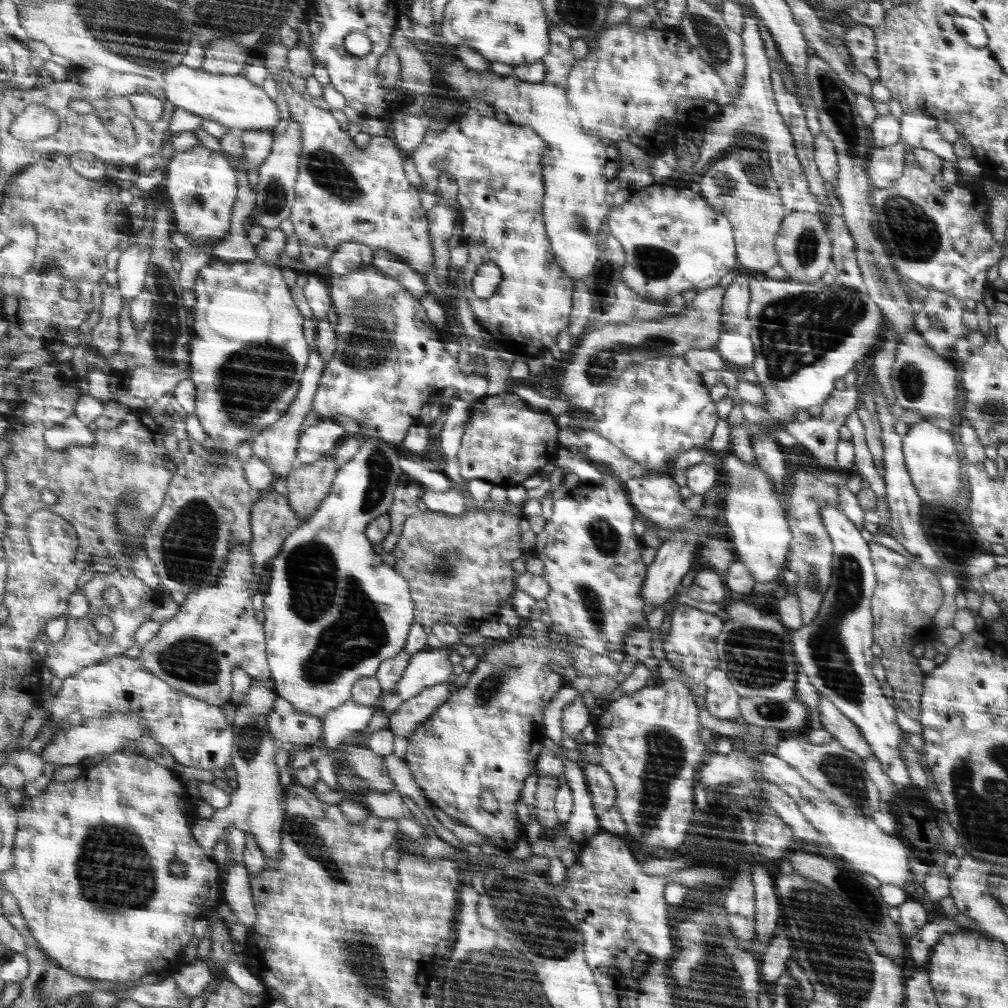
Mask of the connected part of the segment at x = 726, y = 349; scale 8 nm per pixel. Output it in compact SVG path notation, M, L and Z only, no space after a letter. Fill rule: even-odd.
M737 330L722 332L720 343L715 348L722 358L741 367L751 366L757 356L751 336Z

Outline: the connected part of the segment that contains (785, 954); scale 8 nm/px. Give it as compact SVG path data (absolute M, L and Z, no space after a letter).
M780 924L777 930L778 938L772 938L766 953L762 956L761 980L766 986L780 978L780 974L786 970L786 962L792 954L792 942L790 942L790 938L786 938L788 930L784 928L784 924Z

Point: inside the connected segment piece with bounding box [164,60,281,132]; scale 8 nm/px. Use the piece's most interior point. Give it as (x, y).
(233, 101)

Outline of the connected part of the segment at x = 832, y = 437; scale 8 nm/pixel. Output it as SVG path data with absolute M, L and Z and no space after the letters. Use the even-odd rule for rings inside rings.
M858 385L846 387L844 390L834 390L833 396L822 405L820 416L810 417L804 422L794 420L780 424L780 429L786 430L786 432L796 438L808 453L809 458L815 461L815 464L829 470L837 471L839 466L836 462L836 454L837 444L840 440L838 430L845 424L847 416L855 412L856 406L858 406L858 400L860 400L860 389L858 389Z

